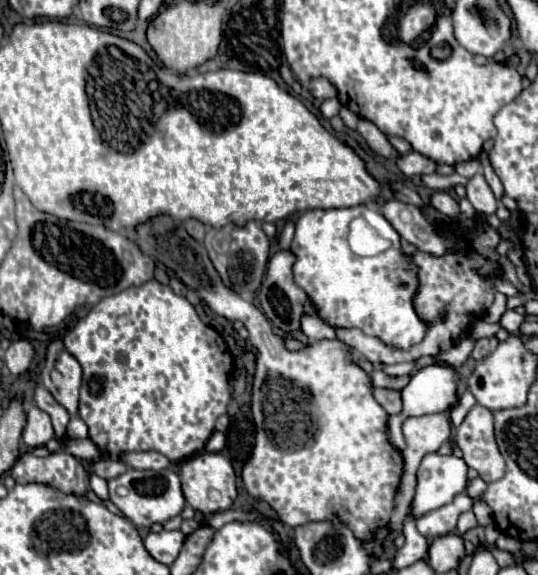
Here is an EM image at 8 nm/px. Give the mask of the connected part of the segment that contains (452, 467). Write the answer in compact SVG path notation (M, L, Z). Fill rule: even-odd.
M427 454L417 470L417 494L413 498L415 518L449 504L455 494L465 492L467 470L469 466L459 456Z

